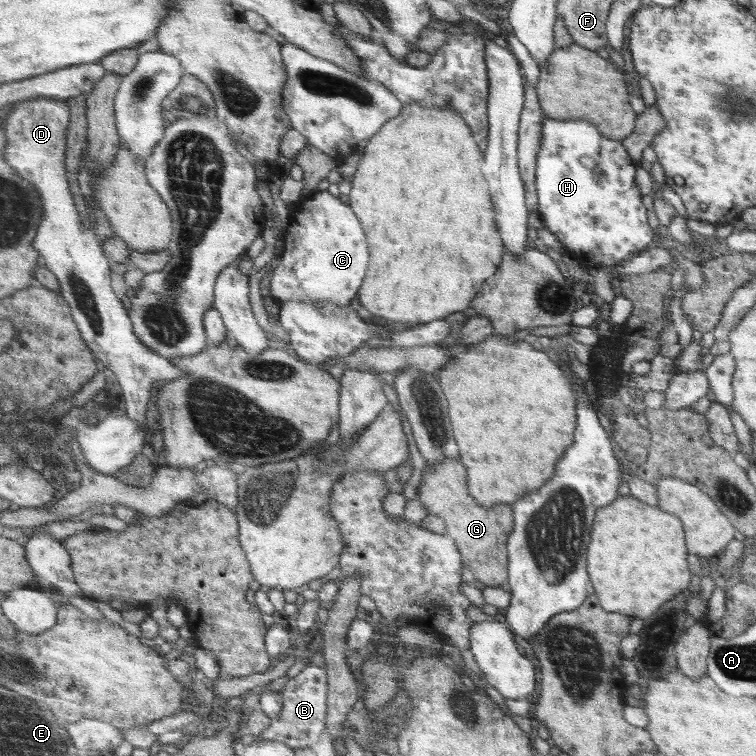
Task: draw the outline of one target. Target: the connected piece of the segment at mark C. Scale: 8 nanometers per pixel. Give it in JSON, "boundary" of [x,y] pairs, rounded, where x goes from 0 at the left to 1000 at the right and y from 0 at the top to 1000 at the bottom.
{"boundary":[[[422,253],[397,266],[381,288],[381,296],[373,313],[376,319],[370,348],[360,365],[351,374],[357,390],[370,403],[373,399],[434,399],[443,405],[460,405],[466,394],[471,394],[474,381],[484,365],[487,354],[487,328],[479,307],[479,296],[474,296],[468,279],[462,270],[450,267],[434,253]]]}

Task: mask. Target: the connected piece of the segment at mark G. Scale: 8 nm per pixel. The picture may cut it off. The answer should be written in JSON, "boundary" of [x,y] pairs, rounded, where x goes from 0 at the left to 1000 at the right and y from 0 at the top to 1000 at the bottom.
{"boundary":[[[587,608],[582,614],[565,618],[552,646],[554,660],[567,679],[557,692],[567,702],[590,708],[606,718],[607,729],[612,733],[615,771],[639,770],[644,776],[656,775],[675,784],[671,716],[675,714],[677,698],[681,698],[677,675],[669,667],[653,672],[634,669],[622,652],[616,627],[614,616],[601,608]]]}

